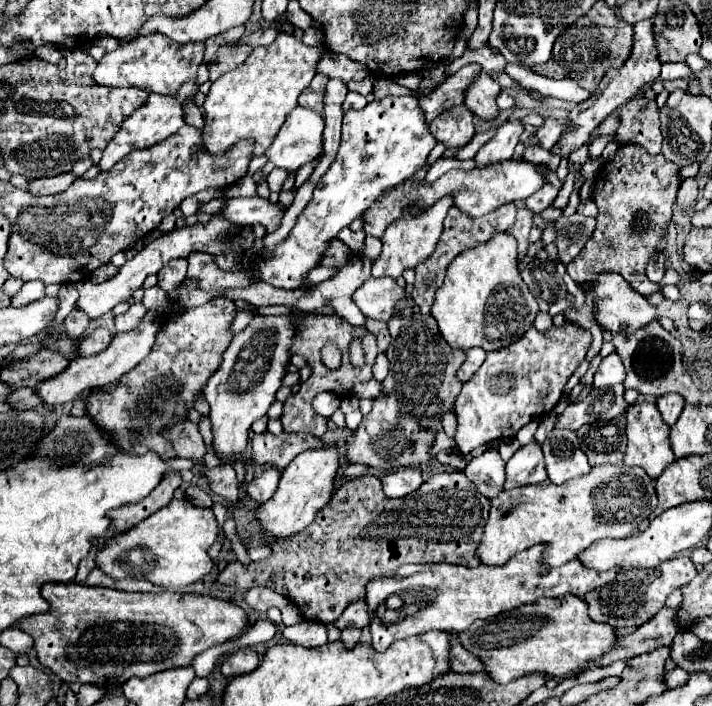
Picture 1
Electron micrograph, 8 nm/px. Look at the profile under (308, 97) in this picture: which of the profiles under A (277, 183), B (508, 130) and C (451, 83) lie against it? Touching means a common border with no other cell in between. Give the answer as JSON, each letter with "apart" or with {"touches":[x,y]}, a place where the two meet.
{"A":"apart","B":"apart","C":"apart"}

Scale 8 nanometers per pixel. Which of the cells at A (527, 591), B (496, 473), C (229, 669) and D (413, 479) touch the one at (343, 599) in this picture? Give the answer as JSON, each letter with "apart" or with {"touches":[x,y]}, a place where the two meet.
{"A":{"touches":[391,574]},"B":{"touches":[475,485]},"C":"apart","D":{"touches":[403,495]}}

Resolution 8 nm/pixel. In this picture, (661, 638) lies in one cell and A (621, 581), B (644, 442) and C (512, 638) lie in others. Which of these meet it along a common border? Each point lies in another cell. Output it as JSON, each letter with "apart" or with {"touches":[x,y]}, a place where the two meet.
{"A":{"touches":[648,620]},"B":"apart","C":{"touches":[606,652]}}

